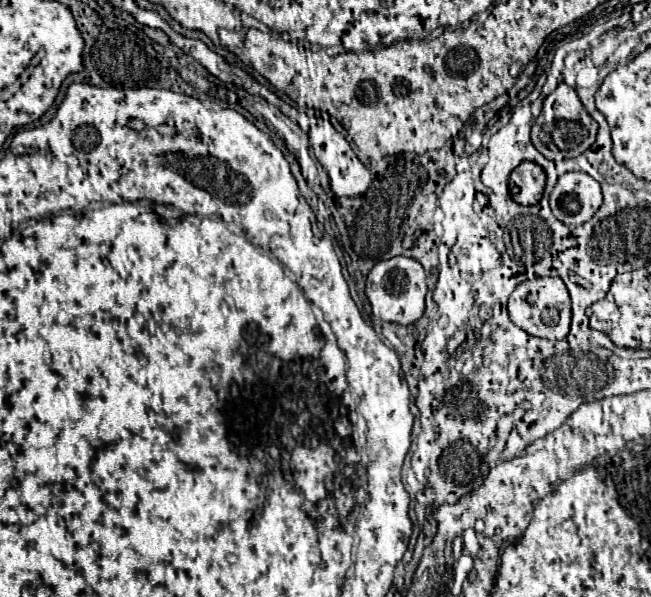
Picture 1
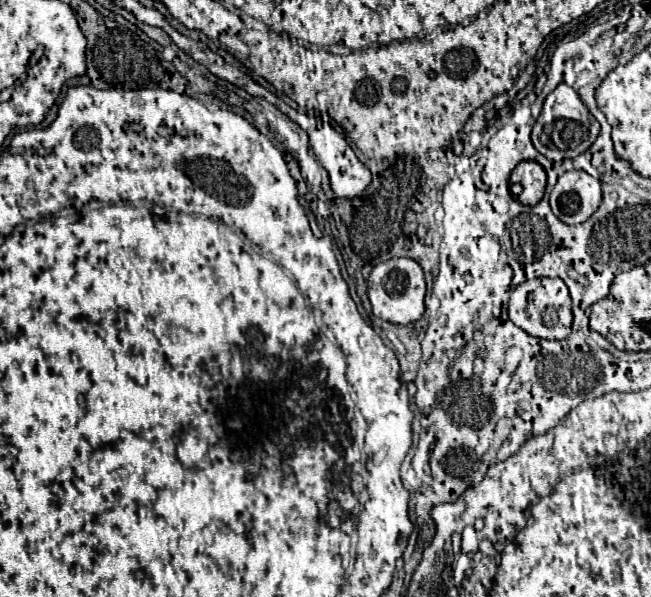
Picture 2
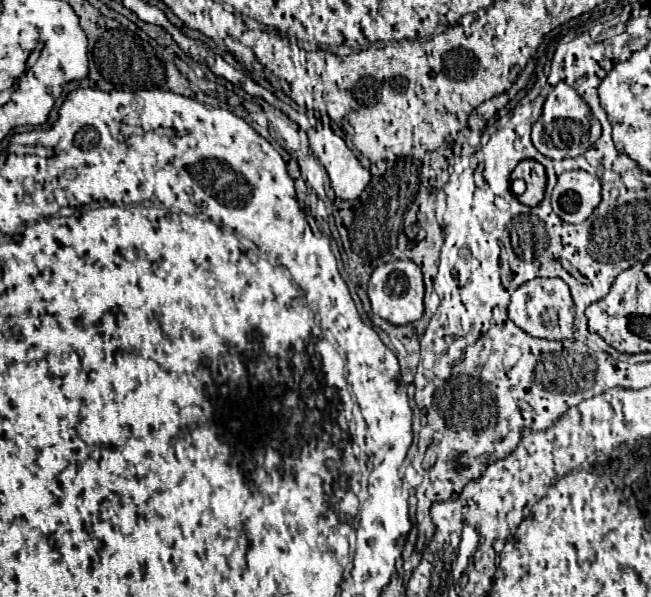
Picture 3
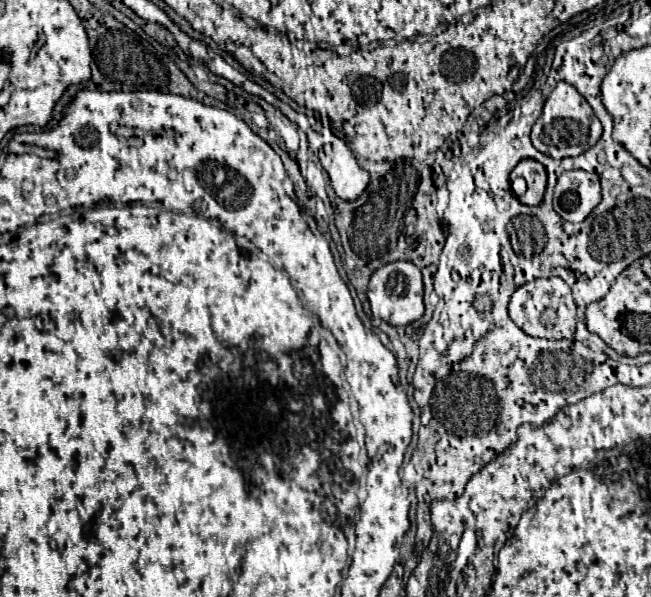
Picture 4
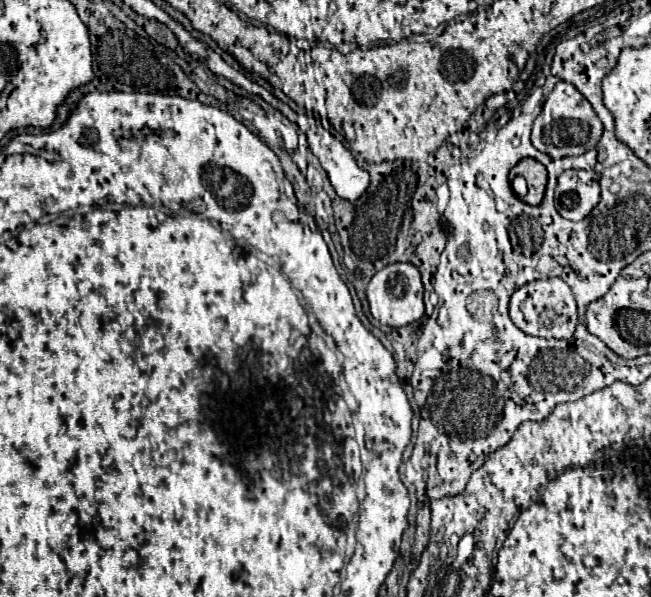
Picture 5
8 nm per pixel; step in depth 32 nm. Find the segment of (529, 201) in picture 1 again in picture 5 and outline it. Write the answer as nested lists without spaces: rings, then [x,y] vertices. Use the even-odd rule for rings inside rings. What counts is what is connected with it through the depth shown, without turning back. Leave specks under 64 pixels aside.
[[[524,158],[520,160],[514,170],[511,170],[509,176],[524,176],[528,182],[528,194],[522,198],[522,202],[526,204],[540,204],[540,200],[544,198],[544,190],[546,190],[546,168],[534,160],[534,158]]]

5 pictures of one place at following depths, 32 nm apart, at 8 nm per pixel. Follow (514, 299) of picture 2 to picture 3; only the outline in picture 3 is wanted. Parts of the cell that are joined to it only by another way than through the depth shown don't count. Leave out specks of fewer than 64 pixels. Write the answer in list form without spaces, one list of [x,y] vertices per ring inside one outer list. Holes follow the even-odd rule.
[[[534,278],[520,288],[510,298],[508,306],[510,320],[522,328],[526,334],[546,340],[564,340],[574,332],[574,304],[568,286],[560,278]]]

